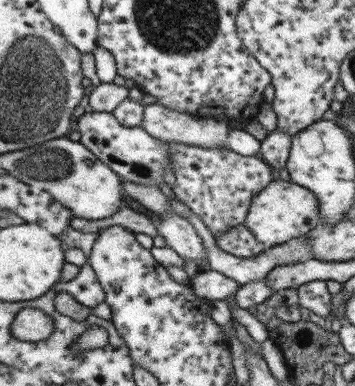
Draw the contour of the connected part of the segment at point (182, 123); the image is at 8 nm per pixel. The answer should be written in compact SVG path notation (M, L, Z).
M162 104L144 106L142 124L148 134L164 142L178 142L200 148L228 149L228 124L216 119L192 117Z

